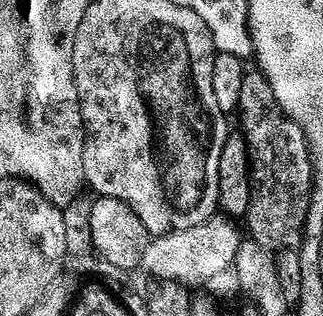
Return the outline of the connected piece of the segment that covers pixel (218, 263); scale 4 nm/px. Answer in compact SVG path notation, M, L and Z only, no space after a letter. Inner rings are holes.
M214 216L203 224L195 224L195 228L177 230L174 234L162 234L154 237L149 243L144 269L149 269L154 279L170 280L184 283L189 288L197 288L200 282L209 282L216 274L232 267L237 261L237 249L243 241L242 235L237 235L234 223L225 216Z

